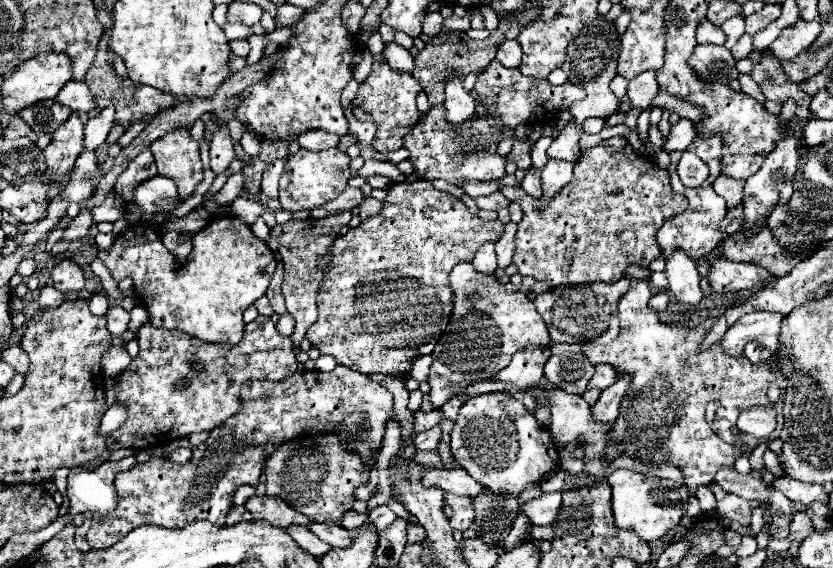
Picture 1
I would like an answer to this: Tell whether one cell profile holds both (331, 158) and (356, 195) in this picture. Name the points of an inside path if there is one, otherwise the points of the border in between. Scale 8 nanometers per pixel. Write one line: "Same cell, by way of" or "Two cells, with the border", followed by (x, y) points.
Two cells, with the border (311, 210), (320, 208), (322, 205), (328, 204), (328, 201), (336, 200), (336, 197), (339, 197), (340, 193), (343, 193), (344, 189), (347, 186)

